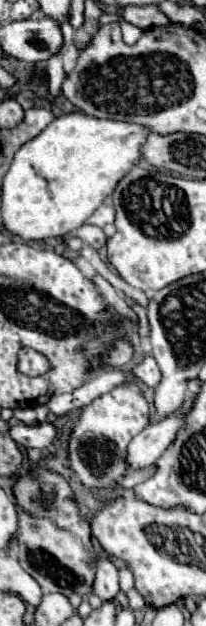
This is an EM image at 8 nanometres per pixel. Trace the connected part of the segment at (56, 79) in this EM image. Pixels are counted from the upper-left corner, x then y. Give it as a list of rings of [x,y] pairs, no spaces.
[[[63,51],[47,61],[49,91],[51,91],[51,95],[59,95],[59,91],[61,91],[61,83],[63,83],[63,77],[65,77],[65,75],[63,75],[63,67],[61,67],[61,57],[63,57]]]

